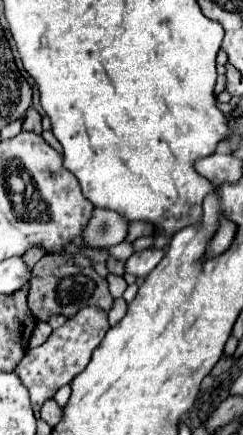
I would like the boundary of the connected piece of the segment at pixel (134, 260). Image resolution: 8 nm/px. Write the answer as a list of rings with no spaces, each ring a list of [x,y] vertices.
[[[149,247],[149,249],[143,249],[143,251],[135,251],[127,259],[125,271],[135,275],[135,277],[147,277],[157,267],[157,263],[163,259],[163,255],[165,255],[163,249],[155,249],[155,247]]]

